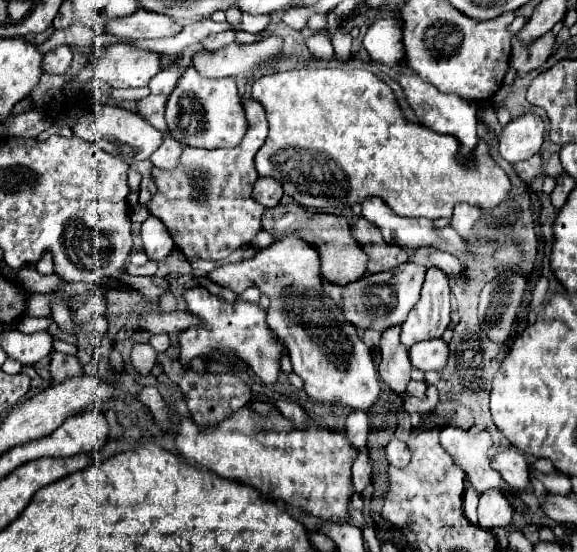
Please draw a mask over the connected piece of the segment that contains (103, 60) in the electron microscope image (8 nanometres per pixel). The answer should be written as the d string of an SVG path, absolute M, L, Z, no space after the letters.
M127 43L111 45L101 57L91 55L89 61L97 69L97 79L107 81L115 89L145 87L161 71L161 57L157 53L141 51Z

